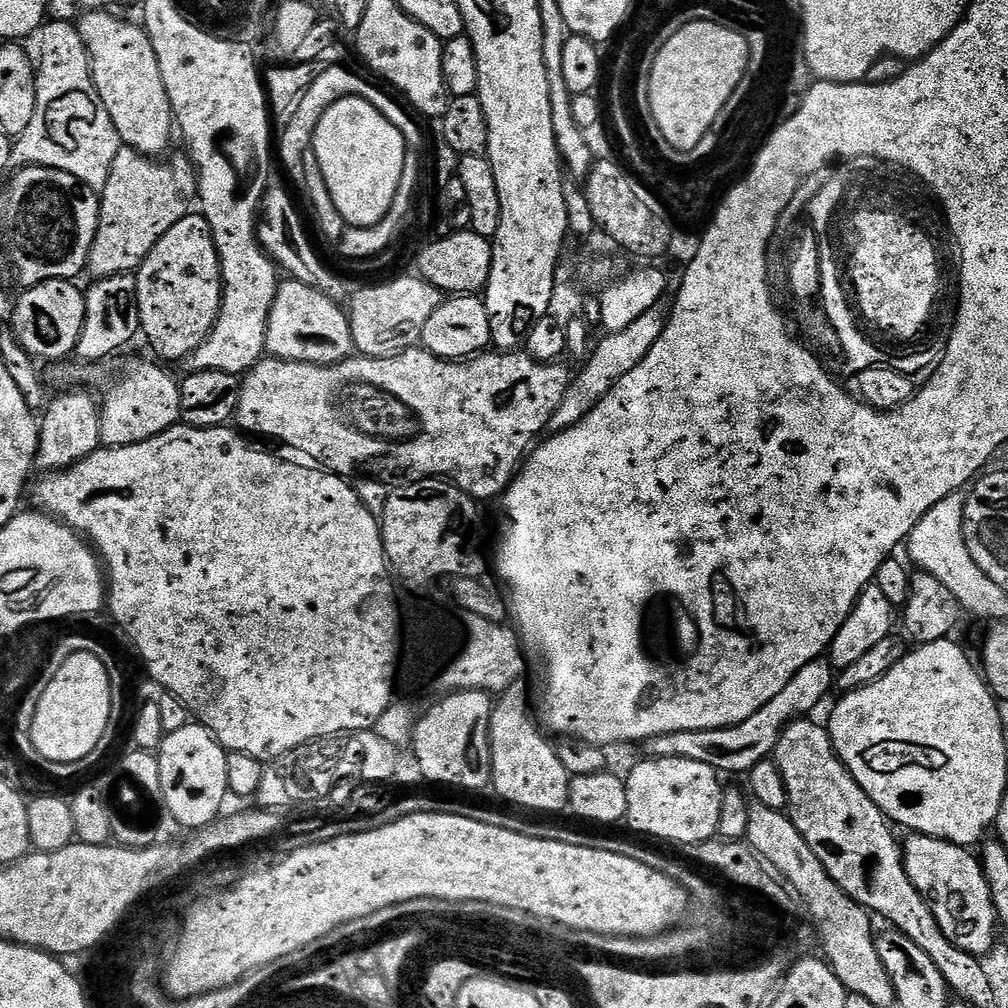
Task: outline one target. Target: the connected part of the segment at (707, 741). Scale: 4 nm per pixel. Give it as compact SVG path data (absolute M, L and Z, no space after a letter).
M821 658L802 666L790 682L786 682L786 690L782 694L770 698L762 710L750 714L742 722L725 728L710 730L682 730L674 734L659 736L653 740L643 741L643 755L657 760L658 758L686 758L690 762L702 762L702 766L710 766L718 774L724 772L743 772L748 774L752 768L773 755L779 736L792 721L807 717L831 693L834 688L834 669L827 659Z

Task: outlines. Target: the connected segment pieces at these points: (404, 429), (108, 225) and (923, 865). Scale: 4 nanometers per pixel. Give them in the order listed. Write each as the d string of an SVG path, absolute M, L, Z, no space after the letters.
M420 346L398 356L375 360L353 354L337 364L325 365L265 358L240 380L234 424L241 433L269 436L309 456L304 458L337 476L363 474L385 482L443 478L473 500L485 502L496 495L497 499L512 483L535 436L547 429L554 410L558 410L570 383L570 372L568 376L562 365L543 364L524 350L488 350L466 360L441 360Z
M121 146L118 150L118 158L114 158L114 166L110 166L110 174L106 178L106 186L99 193L100 198L100 217L98 218L98 230L94 234L94 246L90 246L90 254L88 255L89 273L93 272L93 277L101 276L117 276L123 272L135 273L140 267L140 263L146 258L146 254L150 254L150 250L154 250L154 246L158 242L158 238L162 238L162 234L166 234L166 230L170 230L170 226L174 226L174 222L178 222L182 217L189 215L193 211L196 195L196 170L192 167L192 161L187 155L180 154L173 160L168 160L163 164L163 159L143 156L141 152L136 152L132 148Z
M919 834L907 838L902 844L906 874L933 912L942 934L962 951L977 958L985 957L997 943L998 921L983 863L977 857L975 860L963 844Z

